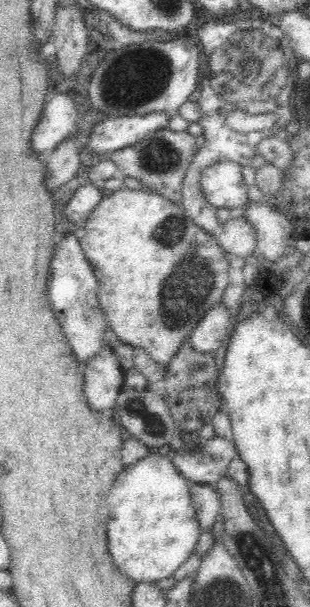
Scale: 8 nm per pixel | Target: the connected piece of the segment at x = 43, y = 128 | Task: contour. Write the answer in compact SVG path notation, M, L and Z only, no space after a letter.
M51 94L42 112L42 121L34 129L33 148L38 153L49 155L61 141L65 141L71 133L76 132L77 113L71 95Z

